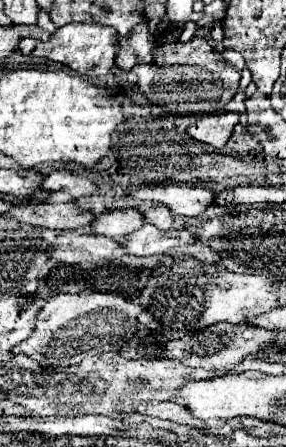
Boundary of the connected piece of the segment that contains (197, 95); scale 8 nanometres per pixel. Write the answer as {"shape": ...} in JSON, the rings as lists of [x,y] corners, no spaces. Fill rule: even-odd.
{"shape":[[[194,37],[188,43],[160,43],[154,47],[154,65],[136,65],[132,71],[138,75],[140,91],[154,105],[190,103],[190,101],[230,101],[240,83],[240,73],[232,69],[206,39]]]}

